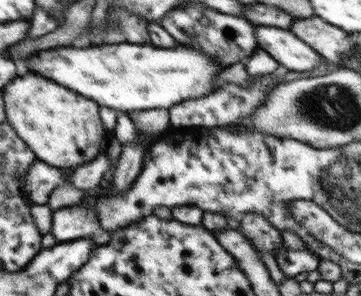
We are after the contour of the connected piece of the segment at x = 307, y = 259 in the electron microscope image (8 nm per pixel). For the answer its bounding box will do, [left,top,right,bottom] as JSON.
[275,245,321,278]

